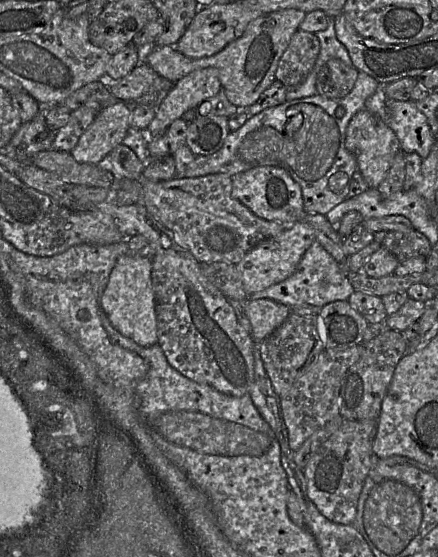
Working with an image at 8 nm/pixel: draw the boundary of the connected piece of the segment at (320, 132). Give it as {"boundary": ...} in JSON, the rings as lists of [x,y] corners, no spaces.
{"boundary":[[[360,71],[353,89],[342,99],[333,100],[316,94],[265,109],[249,117],[238,130],[230,132],[219,151],[211,155],[195,156],[183,178],[209,174],[225,174],[232,178],[238,173],[258,167],[279,167],[286,170],[300,185],[306,214],[326,216],[334,207],[347,200],[352,177],[358,170],[355,156],[345,146],[347,126],[356,113],[365,109],[366,99],[375,93],[377,87],[378,83],[375,79]]]}

